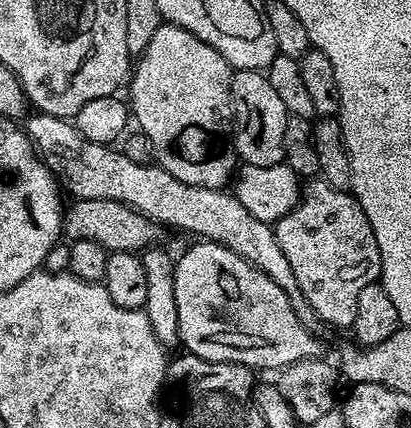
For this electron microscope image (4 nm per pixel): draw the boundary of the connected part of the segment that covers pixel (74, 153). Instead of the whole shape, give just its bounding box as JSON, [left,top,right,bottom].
[23,112,314,323]

